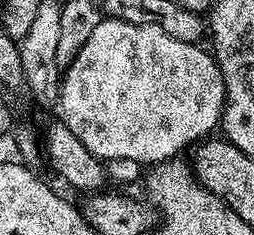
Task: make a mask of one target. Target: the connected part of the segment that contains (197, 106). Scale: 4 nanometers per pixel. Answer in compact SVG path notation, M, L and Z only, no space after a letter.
M108 17L102 18L101 24L96 27L95 33L91 33L91 37L87 37L87 45L83 45L79 49L79 53L70 61L69 66L64 68L63 74L61 76L61 89L57 93L57 101L55 104L55 111L58 111L60 122L67 125L67 129L71 129L71 133L75 133L75 137L79 137L79 141L83 141L83 145L87 145L87 149L92 155L97 156L98 159L102 161L108 161L114 159L115 157L131 157L131 161L139 161L142 165L156 165L159 163L164 163L174 157L180 156L182 154L181 150L186 147L186 149L192 148L194 144L198 141L204 140L206 136L210 134L209 131L212 127L216 128L221 121L221 113L225 109L225 82L221 76L221 70L219 65L213 59L212 54L208 50L204 51L204 46L198 45L196 43L188 43L187 41L175 41L175 37L170 37L168 33L163 33L163 29L155 29L155 25L131 25L127 21L122 19L110 19Z

